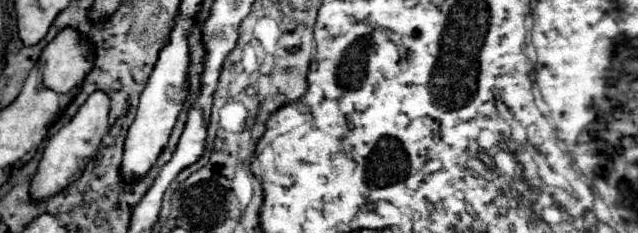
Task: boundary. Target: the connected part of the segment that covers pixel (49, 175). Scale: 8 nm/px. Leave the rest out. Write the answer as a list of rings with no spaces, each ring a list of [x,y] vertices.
[[[101,90],[93,92],[87,98],[87,102],[79,108],[79,112],[71,118],[71,122],[67,122],[49,140],[49,144],[45,146],[43,158],[39,162],[37,176],[31,182],[31,192],[33,192],[35,200],[47,200],[49,196],[57,194],[59,190],[63,190],[65,186],[69,186],[71,182],[75,182],[81,176],[85,164],[93,158],[93,154],[97,152],[97,148],[101,144],[101,138],[109,130],[109,122],[107,122],[109,106],[111,106],[111,102],[109,102],[109,96],[105,92],[101,92]]]

